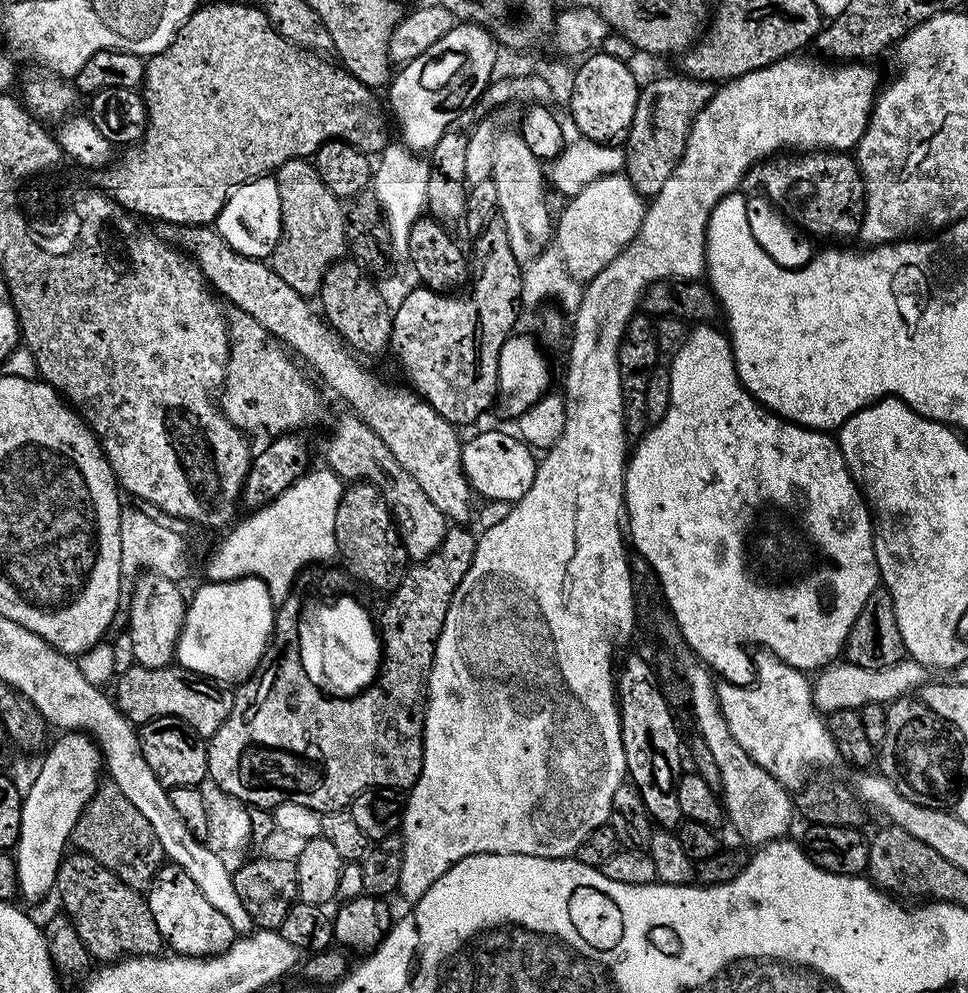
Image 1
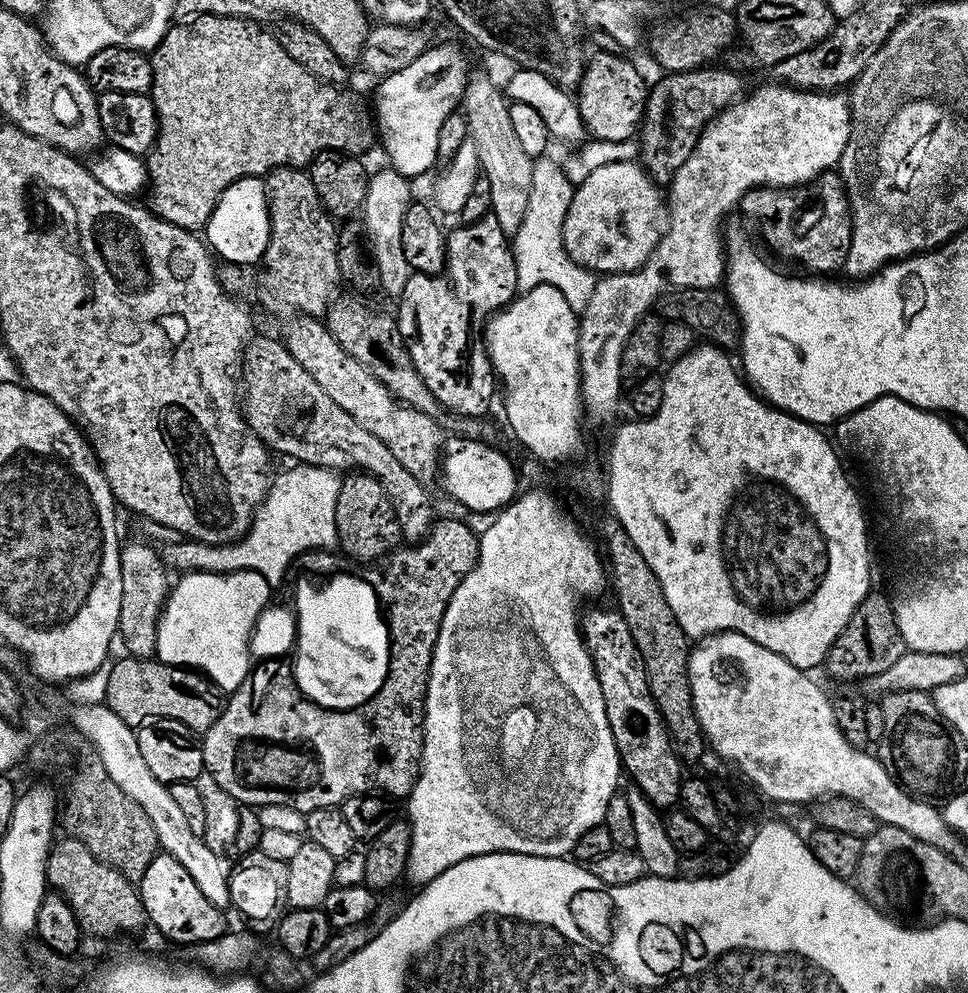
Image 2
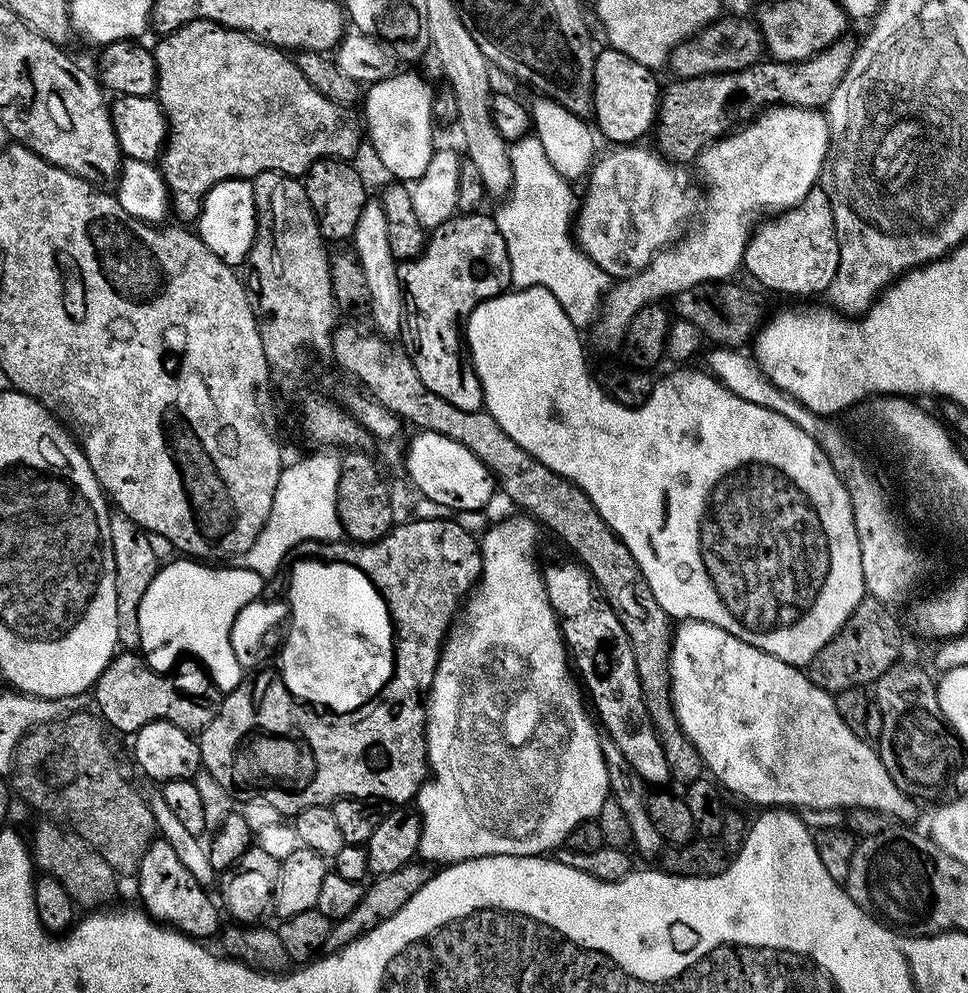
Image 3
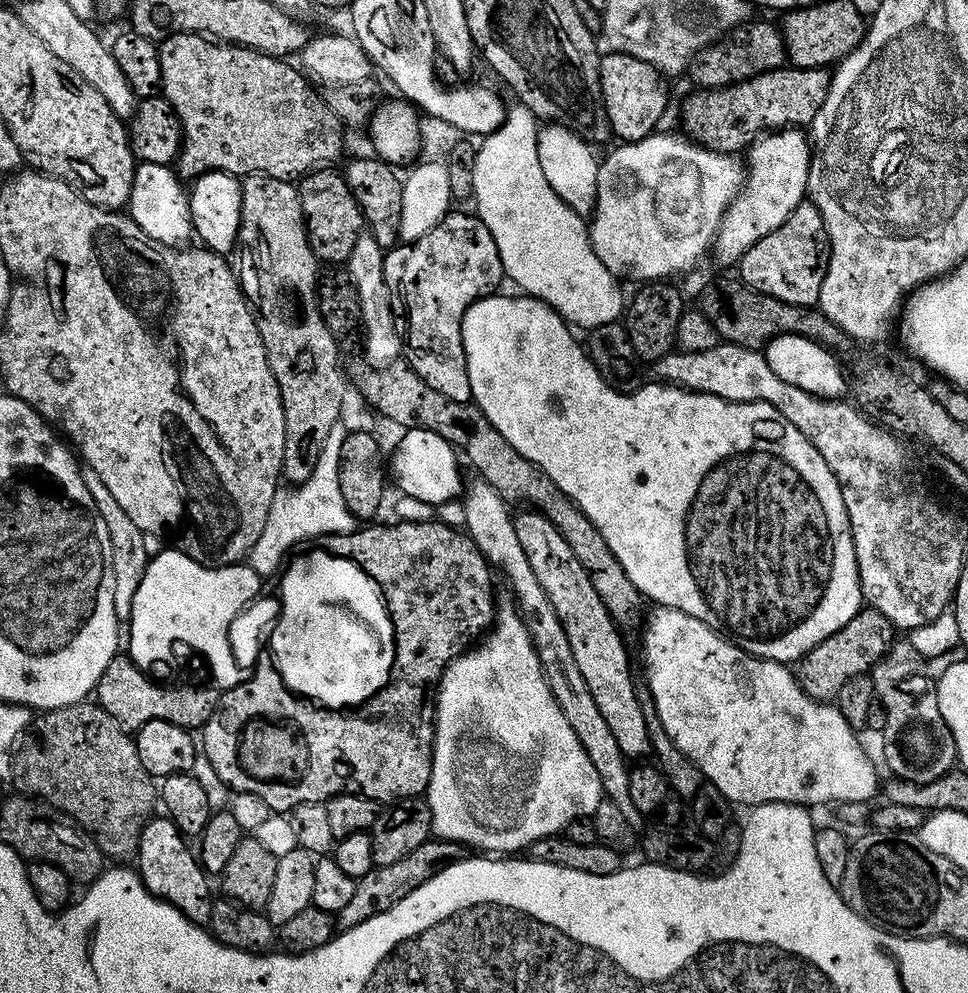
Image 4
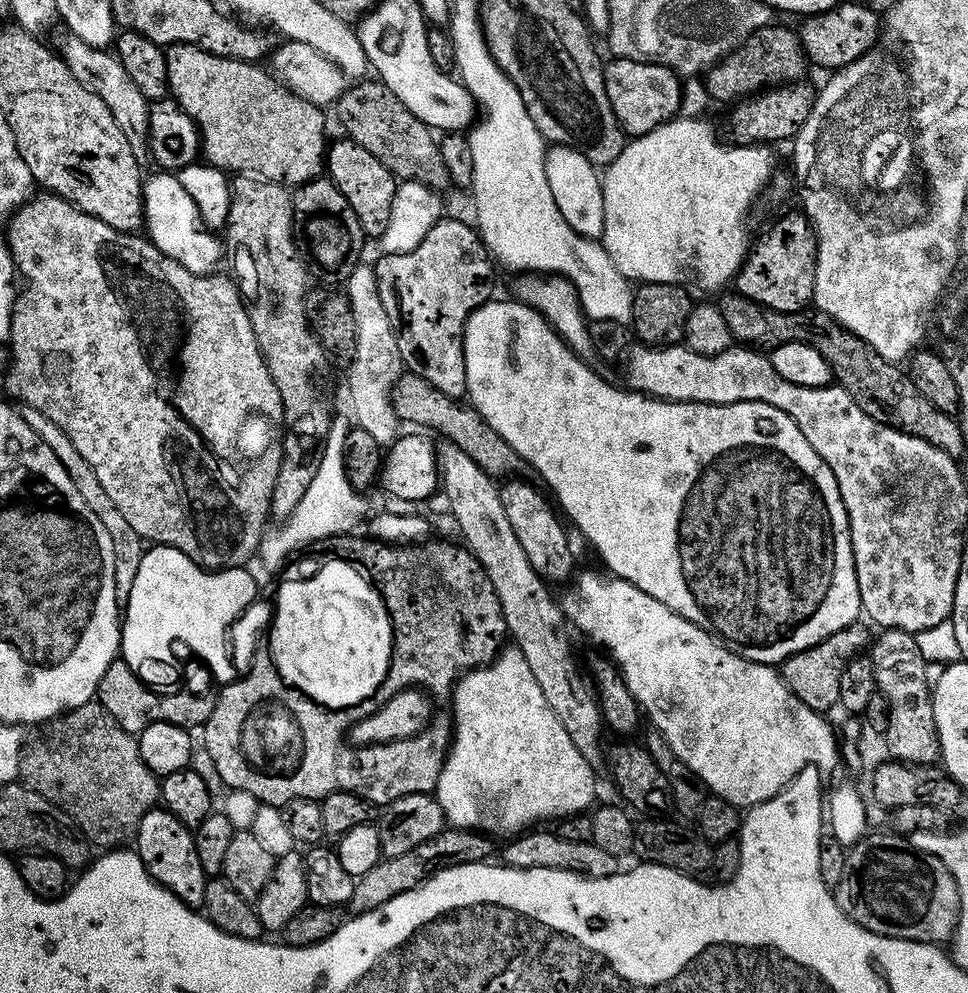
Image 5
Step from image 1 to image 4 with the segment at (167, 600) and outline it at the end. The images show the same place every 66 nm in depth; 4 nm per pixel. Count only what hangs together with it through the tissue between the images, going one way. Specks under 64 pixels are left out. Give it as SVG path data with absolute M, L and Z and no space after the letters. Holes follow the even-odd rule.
M89 467L83 469L83 474L86 490L90 490L90 498L94 498L96 513L100 515L102 522L106 522L106 534L110 534L110 566L114 566L114 614L117 625L124 626L132 619L134 594L142 582L142 574L150 559L147 544L149 541L146 539L145 532L138 526L134 526L134 522L130 522L126 510L118 506L110 490L106 490L102 478L98 478L98 474L94 474L94 470Z

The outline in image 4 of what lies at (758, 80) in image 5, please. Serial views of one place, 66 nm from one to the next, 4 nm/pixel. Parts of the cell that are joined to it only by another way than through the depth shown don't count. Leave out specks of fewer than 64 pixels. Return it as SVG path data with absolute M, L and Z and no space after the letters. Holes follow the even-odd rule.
M749 19L747 24L741 24L732 32L727 32L718 42L709 48L703 48L688 64L686 73L696 83L700 90L710 88L725 88L738 82L746 82L763 72L785 67L786 53L784 51L784 33L768 20Z

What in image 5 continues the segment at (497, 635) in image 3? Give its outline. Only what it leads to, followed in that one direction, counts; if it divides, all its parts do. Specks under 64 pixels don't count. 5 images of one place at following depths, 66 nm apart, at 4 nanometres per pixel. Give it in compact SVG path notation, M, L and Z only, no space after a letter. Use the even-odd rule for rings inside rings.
M508 646L491 664L477 666L456 681L450 697L453 722L448 756L442 774L438 774L435 798L442 806L444 819L453 828L471 828L493 837L512 838L531 829L539 820L552 820L584 814L593 807L597 773L578 754L578 746L570 742L566 726L554 714L538 686L538 678L530 671L530 662L515 646Z

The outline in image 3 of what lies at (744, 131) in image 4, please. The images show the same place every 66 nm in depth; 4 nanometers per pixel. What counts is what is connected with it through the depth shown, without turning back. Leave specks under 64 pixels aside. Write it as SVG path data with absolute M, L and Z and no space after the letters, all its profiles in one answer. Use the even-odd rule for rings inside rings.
M845 38L798 62L764 58L741 72L673 79L673 84L663 89L656 109L655 147L669 162L688 162L684 160L699 157L708 143L727 136L742 122L755 120L765 108L789 104L795 108L823 109L831 105L857 47L855 39Z

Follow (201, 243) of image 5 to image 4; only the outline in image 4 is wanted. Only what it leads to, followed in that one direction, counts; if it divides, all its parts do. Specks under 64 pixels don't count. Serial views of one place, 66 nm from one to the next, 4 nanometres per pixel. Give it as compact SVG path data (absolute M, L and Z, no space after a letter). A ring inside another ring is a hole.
M141 161L135 170L131 198L126 208L128 214L150 238L172 247L185 245L193 237L187 189L179 175L167 164Z

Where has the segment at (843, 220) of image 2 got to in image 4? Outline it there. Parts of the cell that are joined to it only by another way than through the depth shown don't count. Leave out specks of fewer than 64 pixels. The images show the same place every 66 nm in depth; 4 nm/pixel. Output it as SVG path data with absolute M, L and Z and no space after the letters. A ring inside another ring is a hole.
M805 198L766 238L758 238L754 246L744 251L738 261L739 279L748 287L787 304L810 308L820 303L822 278L826 278L828 265L828 238L825 235L822 214L818 206Z

